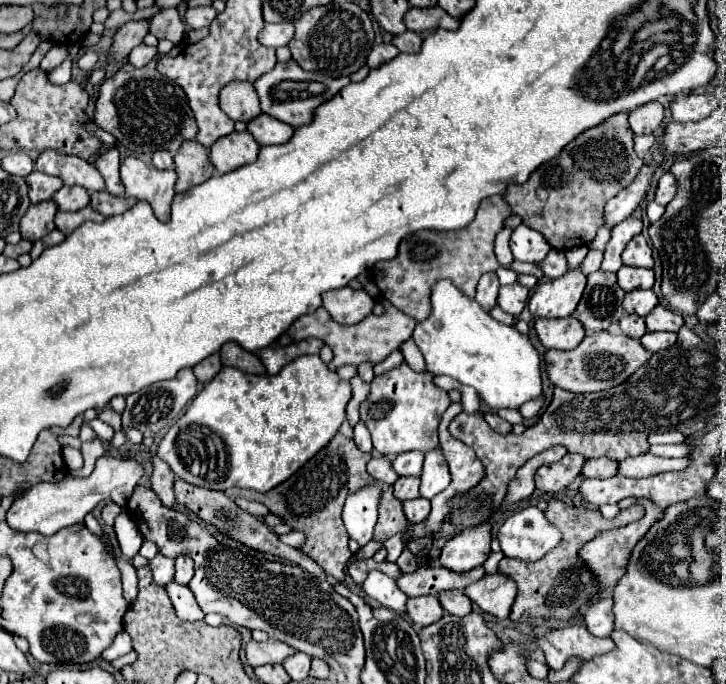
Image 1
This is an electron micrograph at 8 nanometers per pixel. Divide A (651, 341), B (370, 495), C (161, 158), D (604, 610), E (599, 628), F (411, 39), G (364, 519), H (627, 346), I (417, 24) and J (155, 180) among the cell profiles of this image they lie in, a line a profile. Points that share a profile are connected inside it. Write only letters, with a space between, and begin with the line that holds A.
A
B G
C
D E
F
H
I
J

